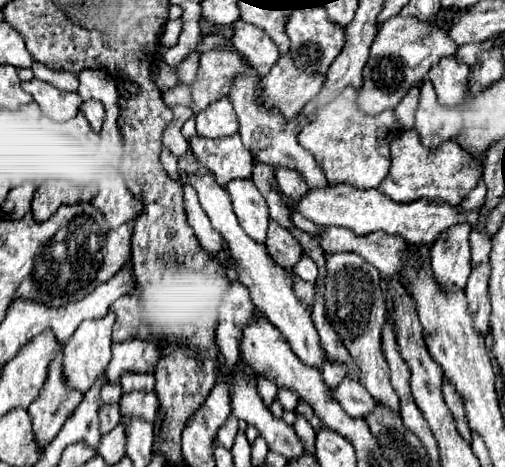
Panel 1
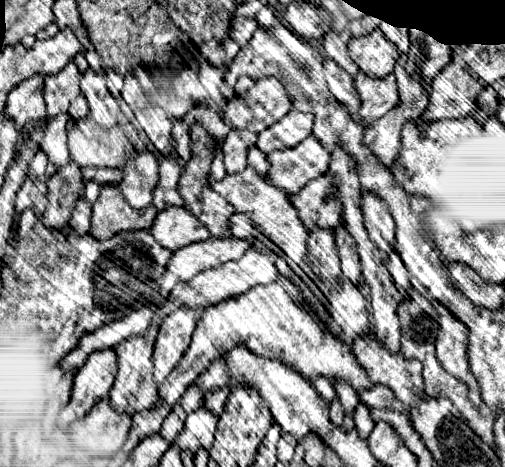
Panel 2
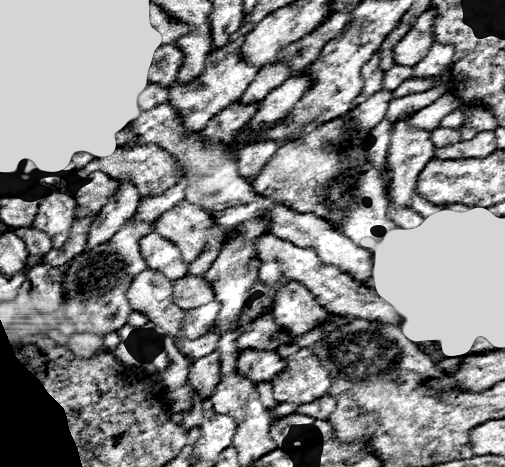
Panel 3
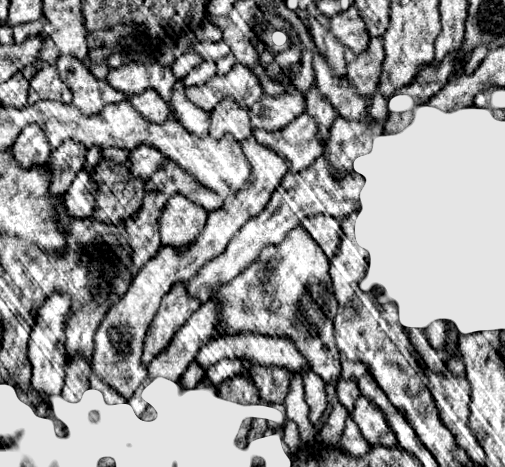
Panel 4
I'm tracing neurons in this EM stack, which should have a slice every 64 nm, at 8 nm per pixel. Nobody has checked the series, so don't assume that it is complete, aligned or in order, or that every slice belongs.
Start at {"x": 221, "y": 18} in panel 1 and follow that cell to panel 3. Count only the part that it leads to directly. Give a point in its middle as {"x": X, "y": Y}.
{"x": 48, "y": 293}

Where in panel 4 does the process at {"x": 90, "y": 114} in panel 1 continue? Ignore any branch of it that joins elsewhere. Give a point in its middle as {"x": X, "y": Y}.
{"x": 149, "y": 104}

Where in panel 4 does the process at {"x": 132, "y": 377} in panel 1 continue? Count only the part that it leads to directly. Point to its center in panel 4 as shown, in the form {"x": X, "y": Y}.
{"x": 269, "y": 351}

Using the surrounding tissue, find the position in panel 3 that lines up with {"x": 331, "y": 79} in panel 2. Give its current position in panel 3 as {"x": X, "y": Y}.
{"x": 98, "y": 248}

